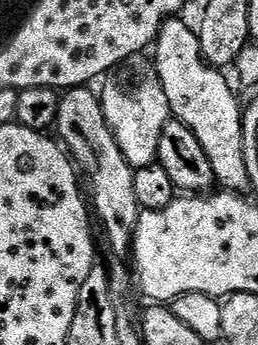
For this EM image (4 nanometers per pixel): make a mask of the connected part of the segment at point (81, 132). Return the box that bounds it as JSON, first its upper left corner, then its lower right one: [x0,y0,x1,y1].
[55,87,143,258]

